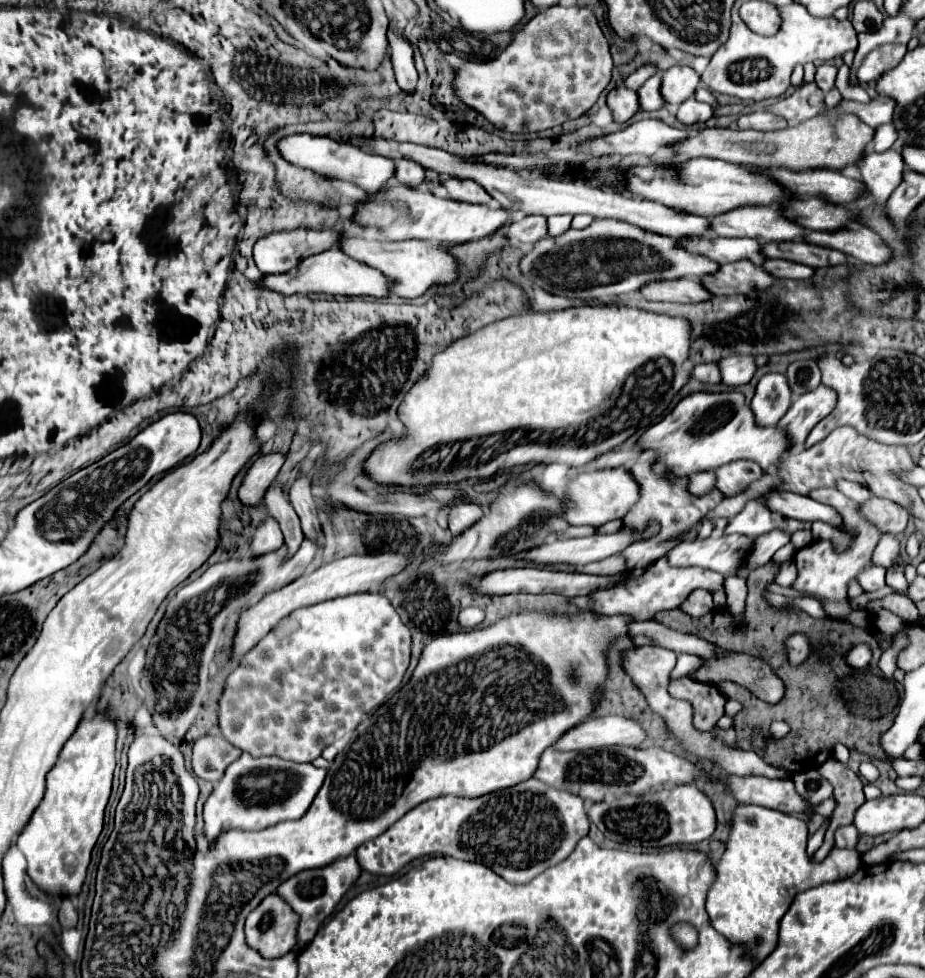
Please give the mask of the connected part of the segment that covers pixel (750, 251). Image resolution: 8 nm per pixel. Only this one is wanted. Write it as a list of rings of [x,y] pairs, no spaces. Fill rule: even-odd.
[[[692,237],[692,239],[680,239],[678,243],[684,245],[684,249],[690,249],[690,253],[704,253],[716,263],[734,263],[748,259],[754,265],[762,267],[766,261],[766,255],[762,253],[762,247],[754,239],[726,239],[726,237]]]

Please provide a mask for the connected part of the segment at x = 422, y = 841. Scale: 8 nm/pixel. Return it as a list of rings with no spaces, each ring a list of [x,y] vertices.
[[[536,777],[522,781],[510,789],[500,789],[482,797],[462,799],[462,797],[438,797],[434,801],[424,801],[414,807],[406,817],[396,821],[386,833],[376,839],[360,845],[356,849],[358,863],[364,871],[374,875],[394,875],[412,859],[422,855],[446,855],[462,861],[476,861],[490,867],[494,873],[504,877],[508,883],[526,883],[536,875],[554,867],[562,859],[566,859],[576,843],[588,835],[590,821],[584,811],[584,801],[578,795],[566,793],[562,789],[554,789]]]

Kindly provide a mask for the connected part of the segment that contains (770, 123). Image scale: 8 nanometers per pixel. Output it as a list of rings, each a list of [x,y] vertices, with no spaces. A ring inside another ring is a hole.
[[[758,111],[758,113],[742,115],[742,117],[736,121],[736,125],[738,125],[738,129],[774,131],[774,129],[782,129],[782,127],[786,127],[788,123],[786,123],[782,117],[776,117],[776,115],[766,113],[766,111]]]

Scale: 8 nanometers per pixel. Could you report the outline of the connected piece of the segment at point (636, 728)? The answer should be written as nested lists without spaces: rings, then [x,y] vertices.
[[[606,715],[592,717],[576,729],[570,729],[556,741],[556,749],[574,751],[574,749],[596,749],[606,745],[624,745],[624,747],[644,747],[648,735],[642,725],[624,715]]]

